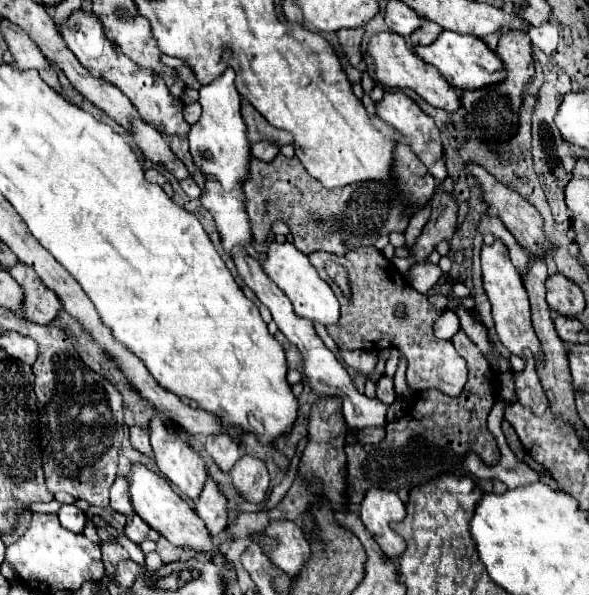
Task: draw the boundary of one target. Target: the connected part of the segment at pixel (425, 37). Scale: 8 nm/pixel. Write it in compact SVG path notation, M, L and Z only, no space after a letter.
M423 20L423 26L417 32L413 32L413 36L409 36L409 44L411 46L417 46L417 44L429 46L429 44L433 44L437 40L439 34L441 34L441 26L439 24Z

